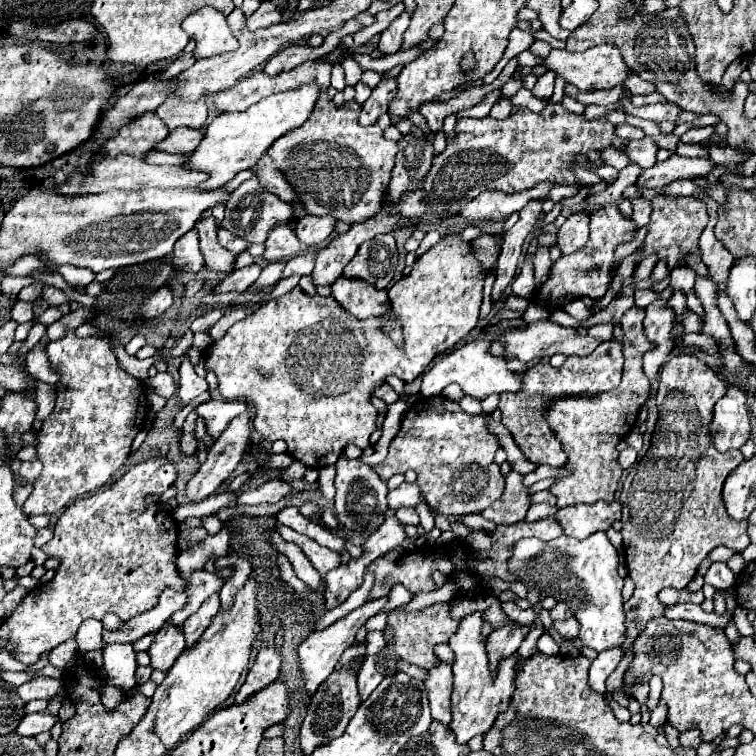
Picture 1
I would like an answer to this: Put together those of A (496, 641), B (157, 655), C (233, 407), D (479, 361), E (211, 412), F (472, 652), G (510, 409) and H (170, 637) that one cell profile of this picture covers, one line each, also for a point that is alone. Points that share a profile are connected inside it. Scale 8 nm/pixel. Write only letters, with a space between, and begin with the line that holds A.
A
B H
C E
D
F
G

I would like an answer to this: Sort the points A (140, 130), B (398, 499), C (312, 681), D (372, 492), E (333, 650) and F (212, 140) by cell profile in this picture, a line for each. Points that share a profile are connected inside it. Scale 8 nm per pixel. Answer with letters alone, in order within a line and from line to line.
A
B
C E
D
F

